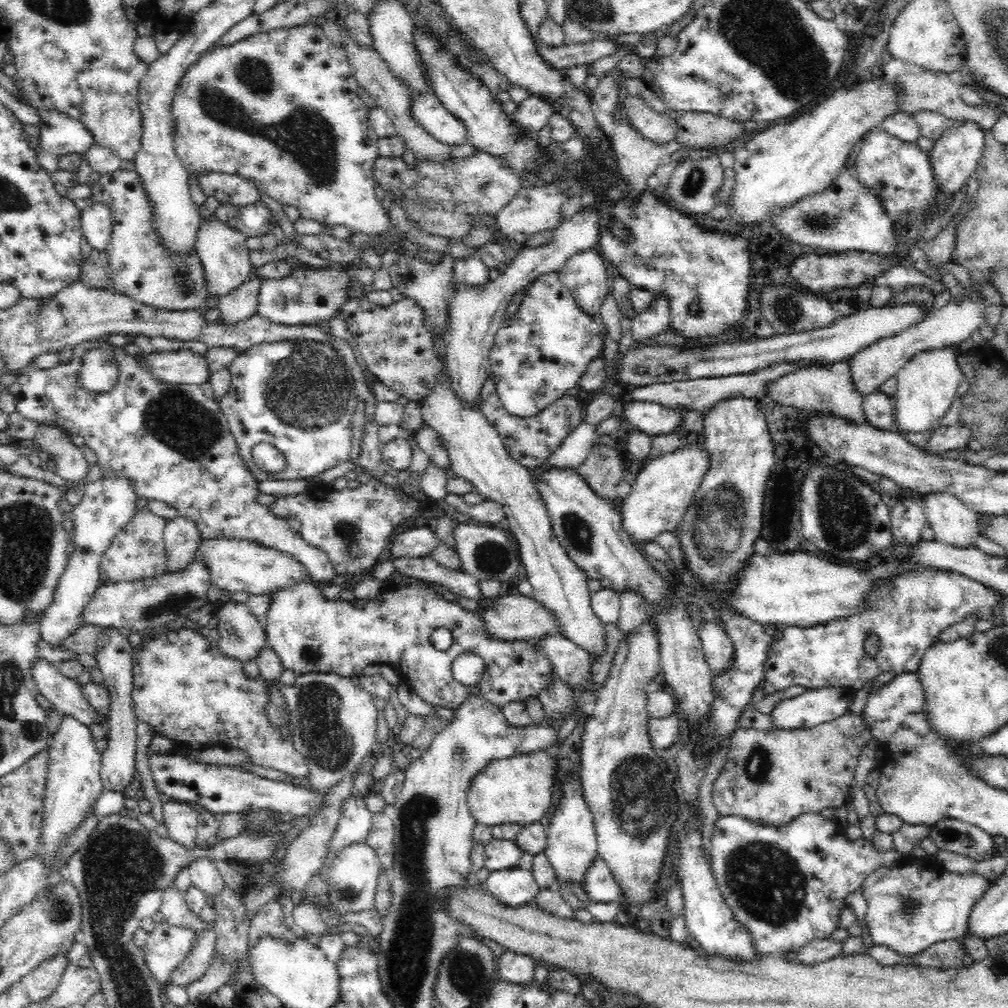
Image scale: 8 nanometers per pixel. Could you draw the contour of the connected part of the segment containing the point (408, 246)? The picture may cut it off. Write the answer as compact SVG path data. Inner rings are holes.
M308 24L299 27L278 29L275 31L261 32L247 39L240 40L232 46L212 47L192 64L180 79L174 100L172 102L172 116L176 120L176 134L174 136L174 149L180 158L188 176L204 175L210 172L238 174L249 182L252 182L262 195L269 195L274 200L286 206L294 206L300 211L300 218L311 218L328 226L348 226L352 233L362 233L375 240L381 251L390 251L411 260L422 261L430 267L436 268L444 261L448 261L446 254L438 253L436 250L426 249L424 245L412 241L410 237L404 237L403 232L391 223L390 215L384 212L382 197L378 192L378 186L374 181L374 164L379 158L378 136L371 126L369 120L369 108L358 97L358 81L355 79L354 71L347 52L342 46L335 45L324 35L322 27L316 24Z

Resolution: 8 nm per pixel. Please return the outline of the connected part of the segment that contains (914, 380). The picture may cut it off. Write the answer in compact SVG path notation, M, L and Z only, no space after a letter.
M948 346L940 350L920 351L913 356L895 374L897 380L897 392L893 399L894 418L898 428L896 432L908 434L908 432L924 432L928 428L934 428L940 418L948 412L957 389L961 384L963 372L958 362L959 350L957 346Z

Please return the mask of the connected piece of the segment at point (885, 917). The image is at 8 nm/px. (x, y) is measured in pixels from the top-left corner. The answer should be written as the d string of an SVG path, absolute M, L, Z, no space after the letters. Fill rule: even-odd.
M908 854L894 861L877 867L860 886L867 910L862 925L868 928L871 942L887 946L909 960L933 944L960 937L976 900L991 885L987 877L976 870L951 872L934 856L916 858Z

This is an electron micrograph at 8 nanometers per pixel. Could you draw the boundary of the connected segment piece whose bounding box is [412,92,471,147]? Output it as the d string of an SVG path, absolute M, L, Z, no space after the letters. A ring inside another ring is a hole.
M433 92L422 95L420 100L412 99L412 117L418 124L422 124L434 139L448 147L471 142L468 126L464 121L460 121L456 114L450 113Z

